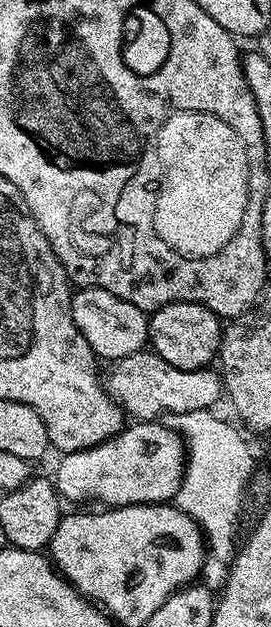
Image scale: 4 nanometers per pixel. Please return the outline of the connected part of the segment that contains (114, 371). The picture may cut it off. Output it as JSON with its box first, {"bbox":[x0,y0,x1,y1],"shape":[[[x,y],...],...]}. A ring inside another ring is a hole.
{"bbox":[104,351,224,421],"shape":[[[153,351],[133,353],[122,357],[117,363],[109,366],[110,374],[105,374],[104,381],[109,392],[113,394],[119,405],[131,418],[138,421],[152,421],[158,413],[177,415],[188,411],[210,409],[224,397],[224,382],[213,368],[184,371],[180,367],[172,367],[172,363],[164,363],[160,355]]]}

